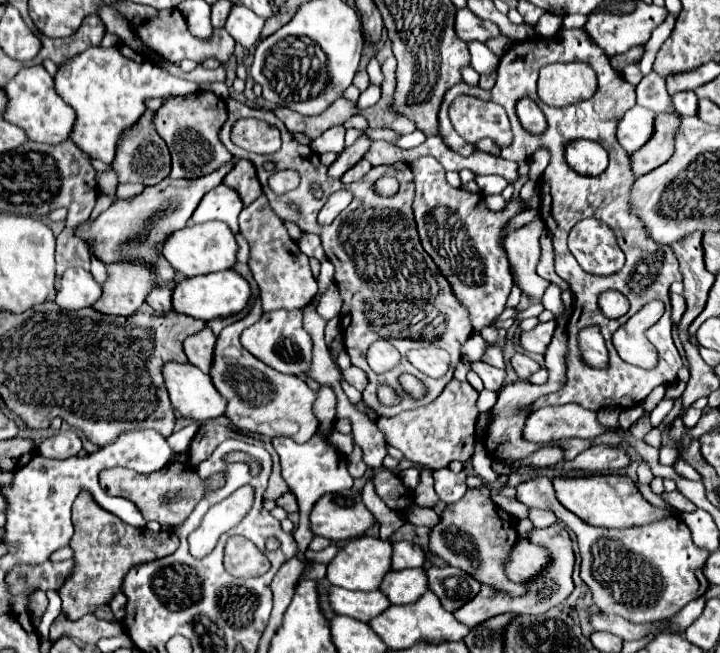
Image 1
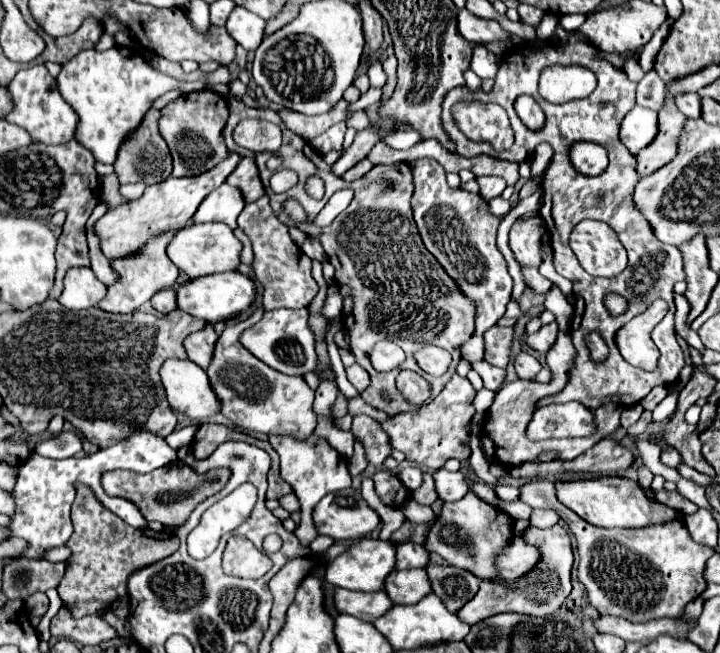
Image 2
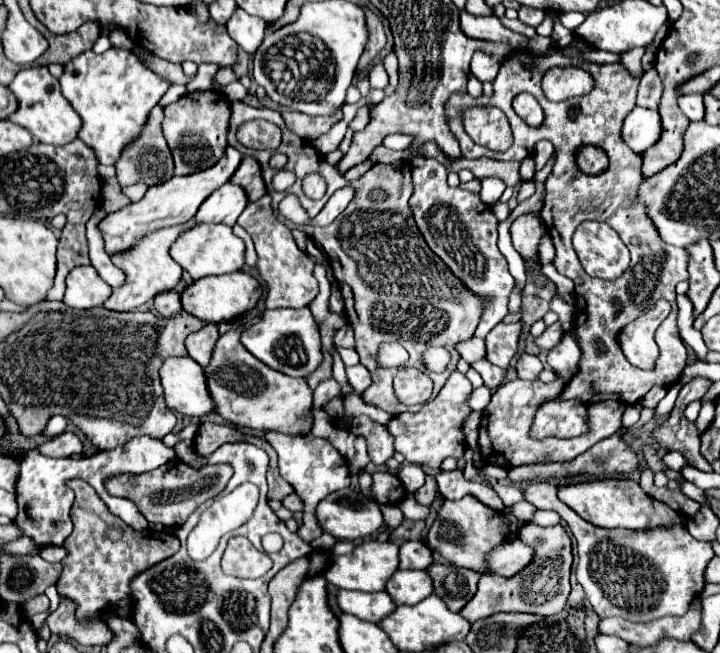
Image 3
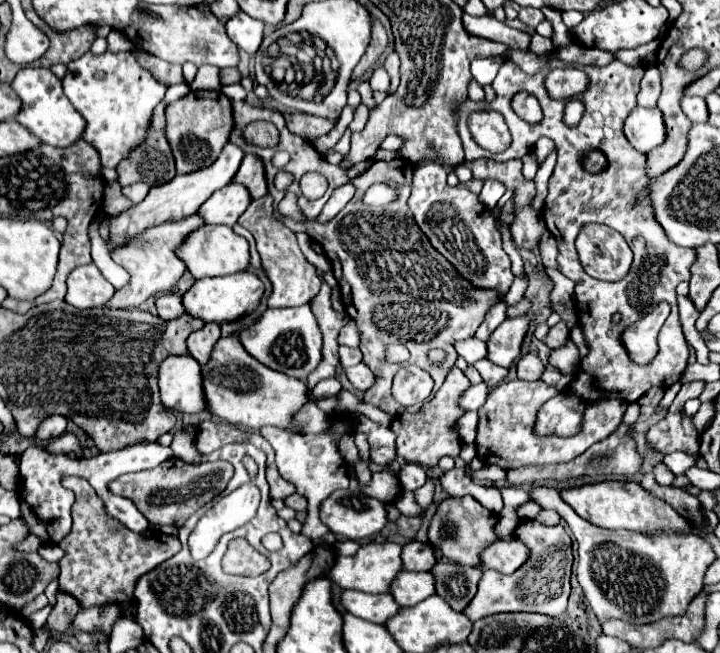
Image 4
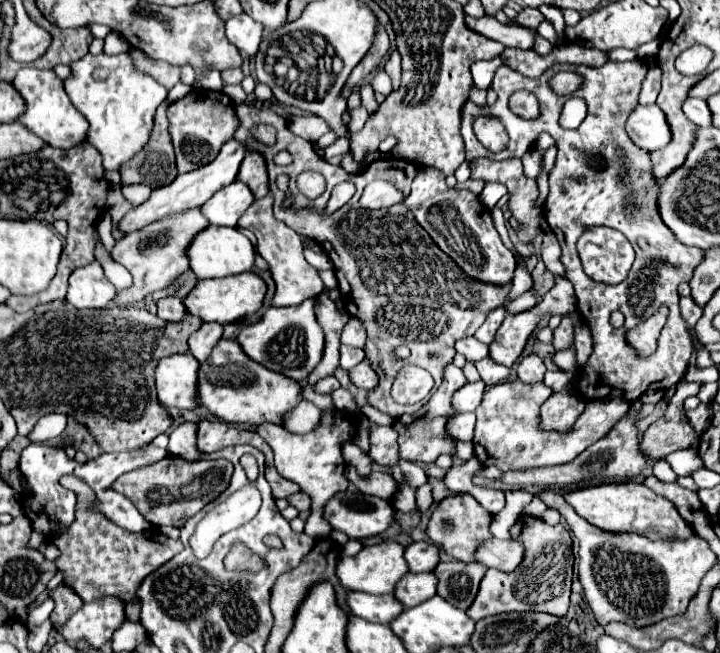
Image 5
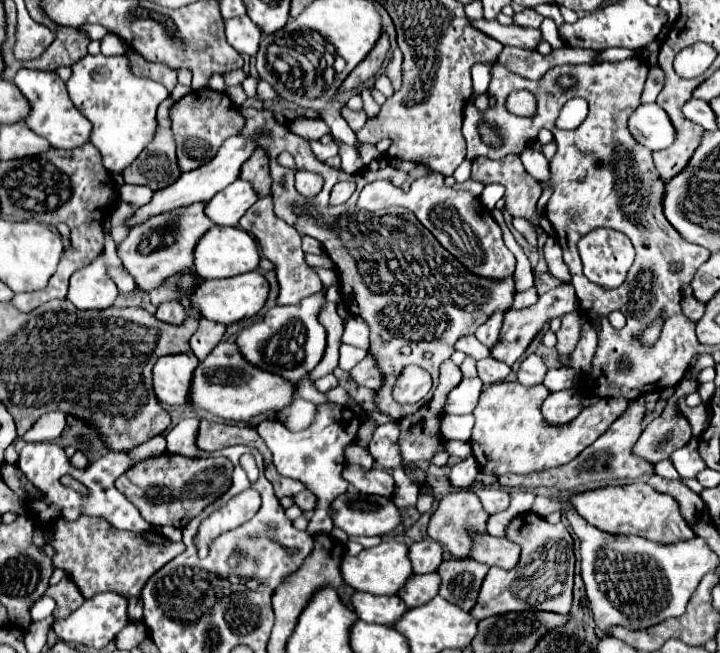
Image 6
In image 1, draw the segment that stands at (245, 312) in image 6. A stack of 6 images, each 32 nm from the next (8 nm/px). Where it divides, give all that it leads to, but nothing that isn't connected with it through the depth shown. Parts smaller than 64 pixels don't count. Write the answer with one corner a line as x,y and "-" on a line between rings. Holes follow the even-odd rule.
224,270
224,272
214,272
214,274
182,280
174,288
172,304
174,304
176,312
182,312
182,314
188,314
192,318
200,318
204,322
210,322
210,320
222,320
222,318
228,318
232,314
242,312
246,308
250,296
252,296
250,282
234,270

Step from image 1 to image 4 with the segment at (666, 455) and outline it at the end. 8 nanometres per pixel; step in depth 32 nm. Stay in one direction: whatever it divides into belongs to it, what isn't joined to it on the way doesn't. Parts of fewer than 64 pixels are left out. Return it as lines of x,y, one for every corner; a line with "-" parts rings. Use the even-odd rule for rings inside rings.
681,451
672,452
672,454
664,456
664,462
668,464
668,468
670,468
676,476
686,474
686,470
690,470
690,468
696,466
696,460
694,460
688,452

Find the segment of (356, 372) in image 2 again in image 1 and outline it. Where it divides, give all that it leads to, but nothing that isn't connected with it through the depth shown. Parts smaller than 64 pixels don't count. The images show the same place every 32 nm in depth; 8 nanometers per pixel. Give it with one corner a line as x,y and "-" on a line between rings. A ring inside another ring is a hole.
350,366
348,370
344,370
344,378
348,384
352,384
356,390
364,390
366,384
368,384
368,376
364,370
360,370
358,366

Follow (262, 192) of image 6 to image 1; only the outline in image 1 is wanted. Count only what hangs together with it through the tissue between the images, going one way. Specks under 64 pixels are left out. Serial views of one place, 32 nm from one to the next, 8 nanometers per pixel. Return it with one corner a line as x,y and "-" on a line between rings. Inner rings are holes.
238,160
232,174
228,174
228,178
224,178
224,184
238,190
244,206
248,206
258,196
262,196
262,186
258,182
256,168
254,168
254,164
250,160

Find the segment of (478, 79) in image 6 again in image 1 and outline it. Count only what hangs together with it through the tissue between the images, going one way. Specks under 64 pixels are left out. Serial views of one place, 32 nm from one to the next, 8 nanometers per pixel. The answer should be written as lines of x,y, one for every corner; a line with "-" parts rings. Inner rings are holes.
470,42
468,46
470,46
470,54
472,54
470,66
472,66
480,76
486,76
486,74
496,72
496,68
498,68
498,58
486,48
486,44
482,44
482,42

